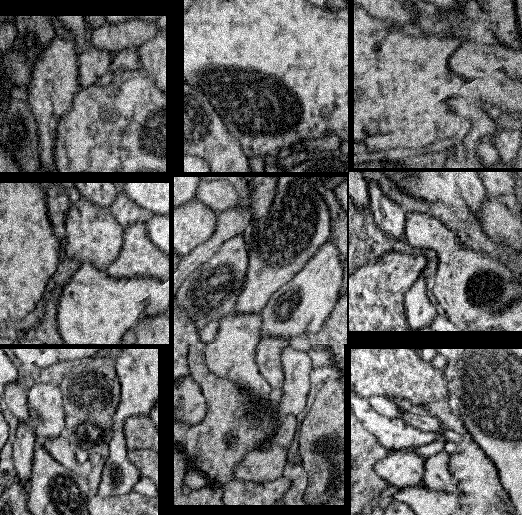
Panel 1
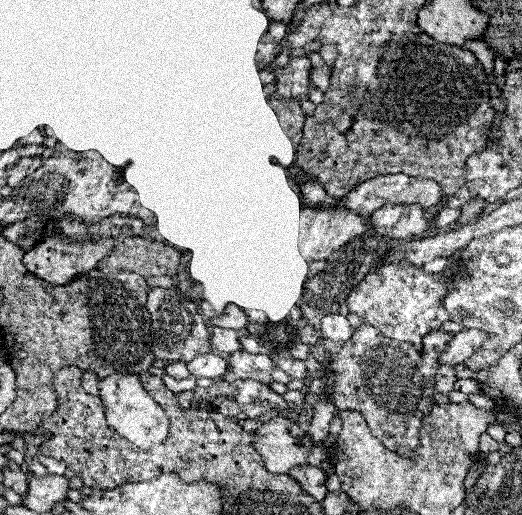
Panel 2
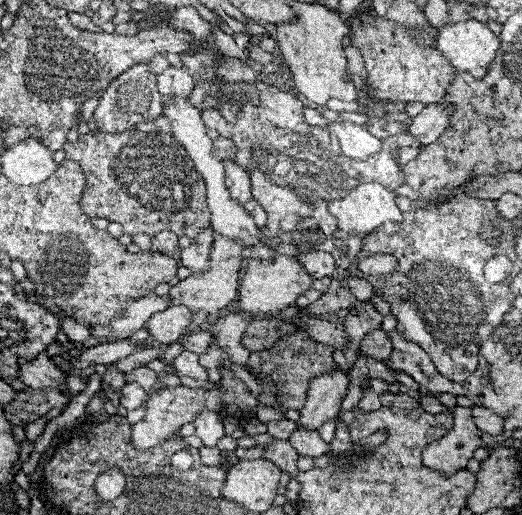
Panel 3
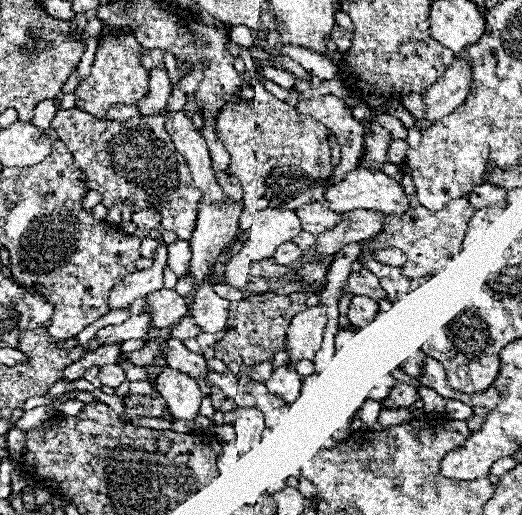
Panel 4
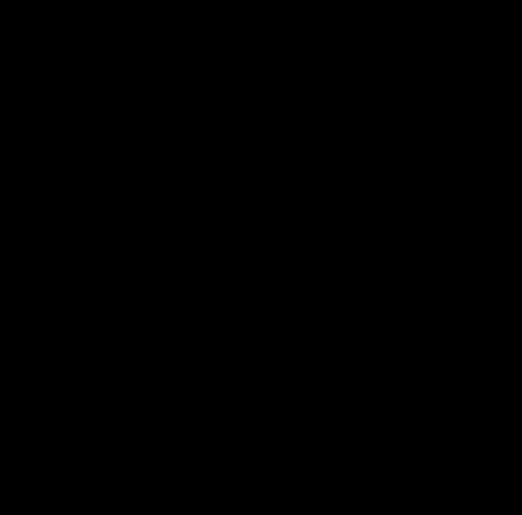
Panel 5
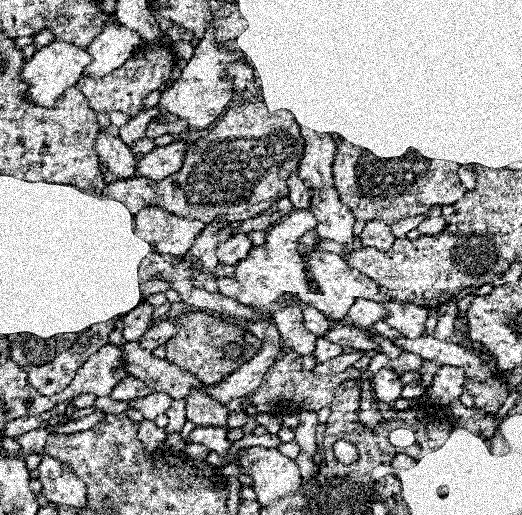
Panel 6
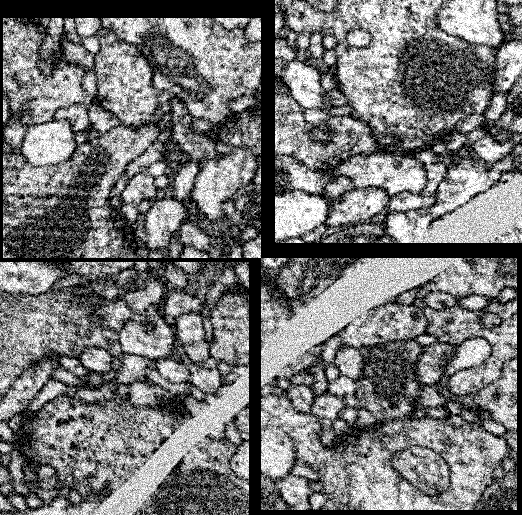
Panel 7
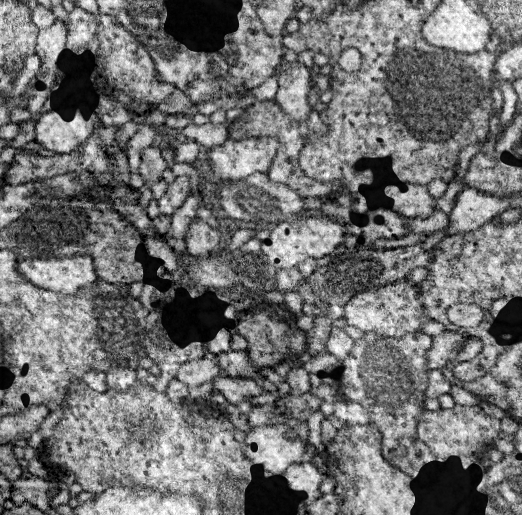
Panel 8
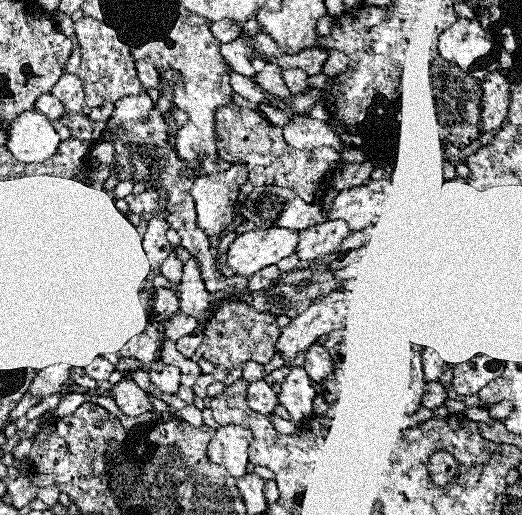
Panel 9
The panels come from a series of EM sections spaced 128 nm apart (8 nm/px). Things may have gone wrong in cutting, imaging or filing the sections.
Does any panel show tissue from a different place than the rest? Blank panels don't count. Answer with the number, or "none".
1

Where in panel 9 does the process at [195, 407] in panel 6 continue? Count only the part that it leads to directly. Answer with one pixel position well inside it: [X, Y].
[341, 309]

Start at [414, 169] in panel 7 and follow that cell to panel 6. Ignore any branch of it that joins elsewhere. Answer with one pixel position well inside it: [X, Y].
[167, 236]

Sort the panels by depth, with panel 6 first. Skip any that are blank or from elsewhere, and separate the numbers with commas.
6, 3, 4, 9, 7, 8, 2

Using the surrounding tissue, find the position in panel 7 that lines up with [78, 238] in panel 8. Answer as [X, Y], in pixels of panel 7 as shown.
[68, 239]

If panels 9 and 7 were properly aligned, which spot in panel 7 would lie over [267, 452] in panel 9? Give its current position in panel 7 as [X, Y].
[300, 461]

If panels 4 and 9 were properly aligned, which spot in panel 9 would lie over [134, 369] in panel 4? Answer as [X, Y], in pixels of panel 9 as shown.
[121, 364]

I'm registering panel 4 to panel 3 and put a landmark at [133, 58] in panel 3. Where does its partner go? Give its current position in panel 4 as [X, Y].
[116, 44]

